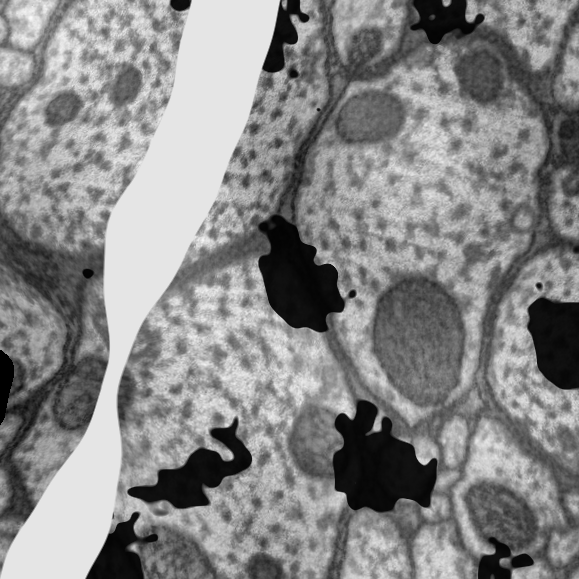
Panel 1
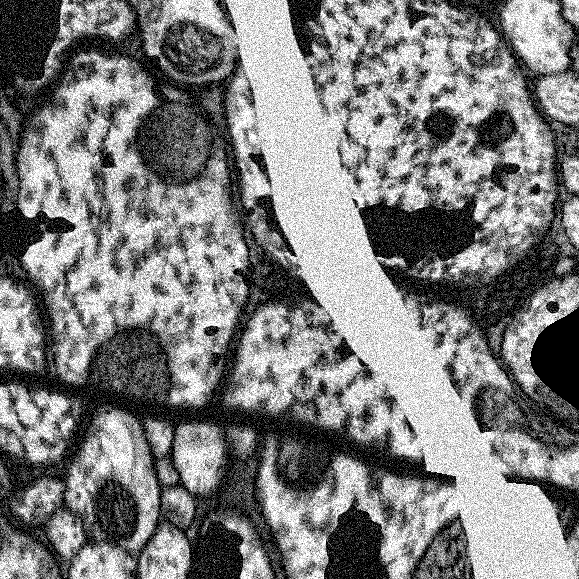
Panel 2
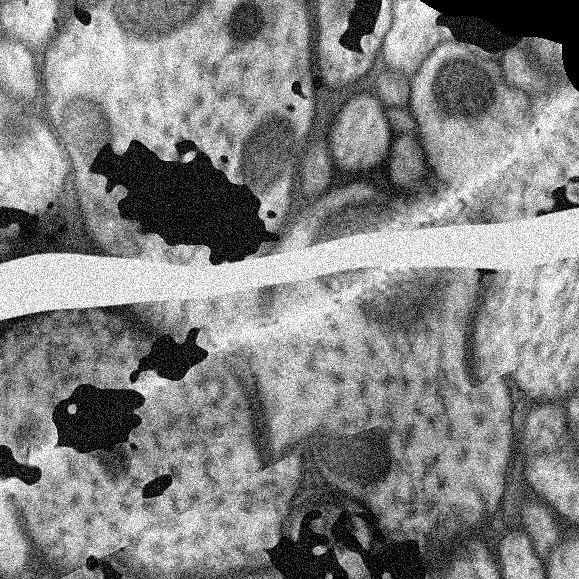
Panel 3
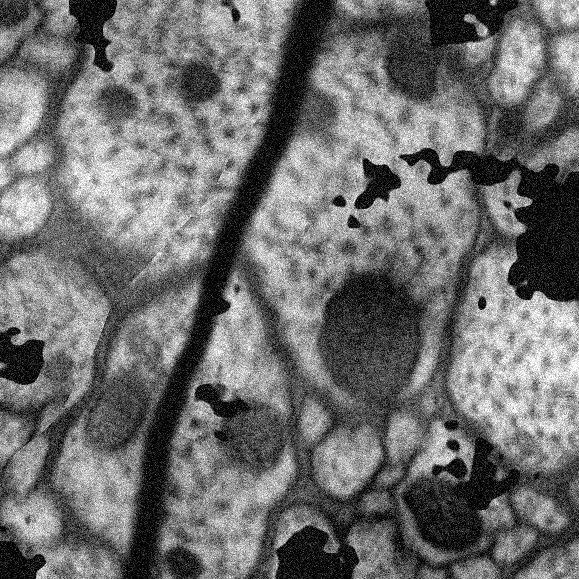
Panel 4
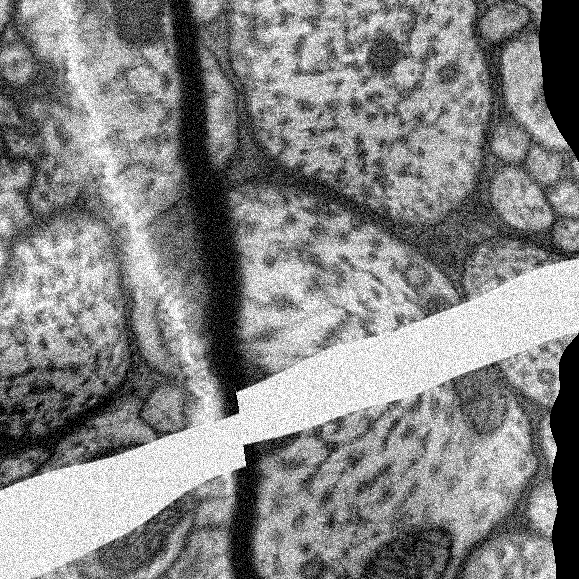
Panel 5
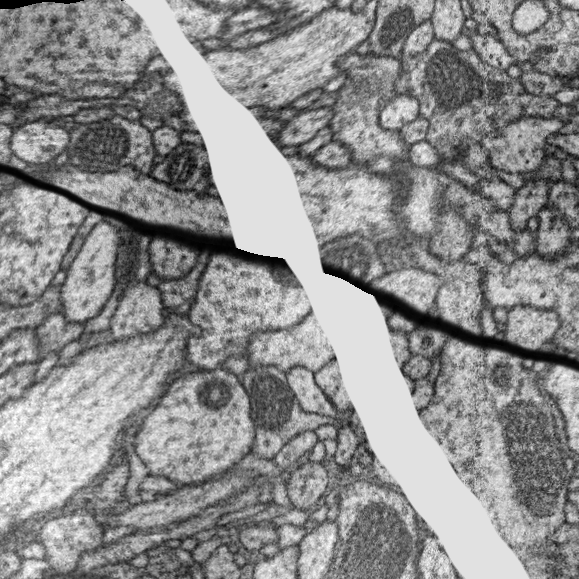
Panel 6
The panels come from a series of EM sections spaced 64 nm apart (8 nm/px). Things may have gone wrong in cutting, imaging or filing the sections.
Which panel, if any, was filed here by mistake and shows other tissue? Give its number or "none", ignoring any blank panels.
6

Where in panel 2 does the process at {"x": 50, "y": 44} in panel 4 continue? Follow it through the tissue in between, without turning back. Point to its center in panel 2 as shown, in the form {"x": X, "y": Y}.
{"x": 567, "y": 100}

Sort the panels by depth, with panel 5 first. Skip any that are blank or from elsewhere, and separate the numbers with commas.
5, 4, 1, 3, 2

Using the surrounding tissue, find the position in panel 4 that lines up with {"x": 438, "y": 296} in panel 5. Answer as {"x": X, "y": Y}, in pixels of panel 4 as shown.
{"x": 128, "y": 363}

